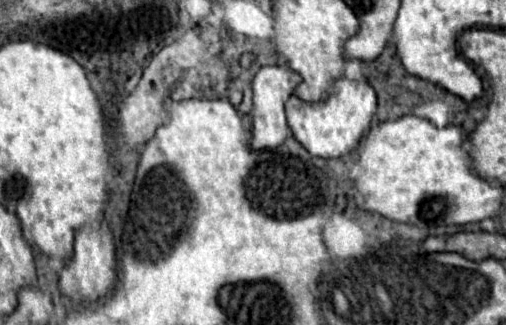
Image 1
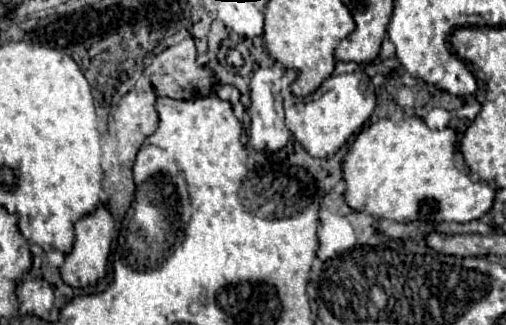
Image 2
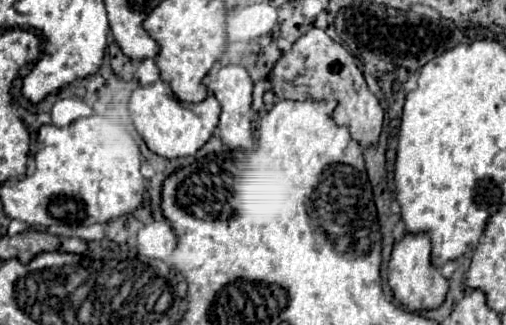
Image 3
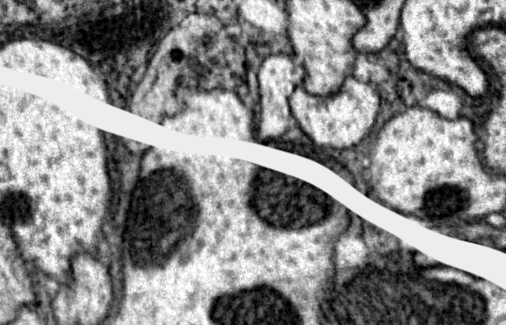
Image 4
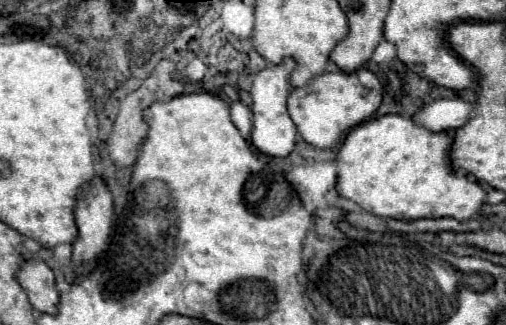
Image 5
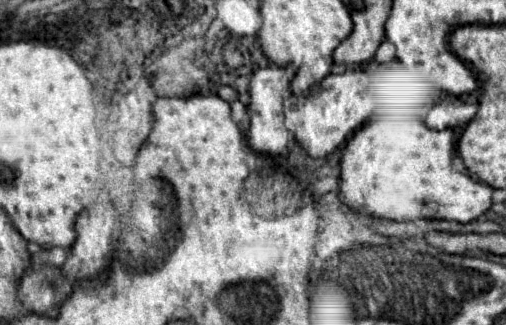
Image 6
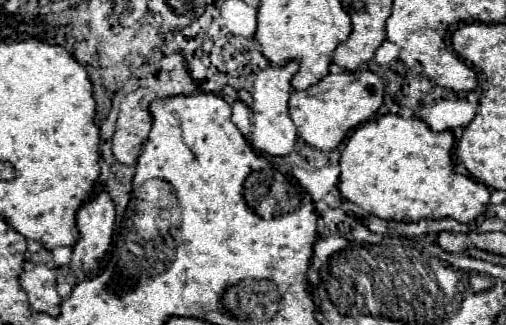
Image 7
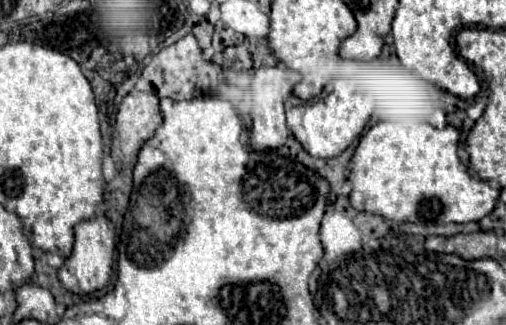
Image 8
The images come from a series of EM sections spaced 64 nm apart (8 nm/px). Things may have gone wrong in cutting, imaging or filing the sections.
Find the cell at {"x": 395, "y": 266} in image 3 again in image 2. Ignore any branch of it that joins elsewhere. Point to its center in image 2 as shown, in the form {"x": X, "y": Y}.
{"x": 87, "y": 265}

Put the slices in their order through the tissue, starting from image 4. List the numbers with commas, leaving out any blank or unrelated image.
4, 3, 1, 8, 2, 6, 7, 5

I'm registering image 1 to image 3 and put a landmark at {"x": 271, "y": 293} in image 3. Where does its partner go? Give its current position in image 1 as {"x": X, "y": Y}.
{"x": 234, "y": 293}

